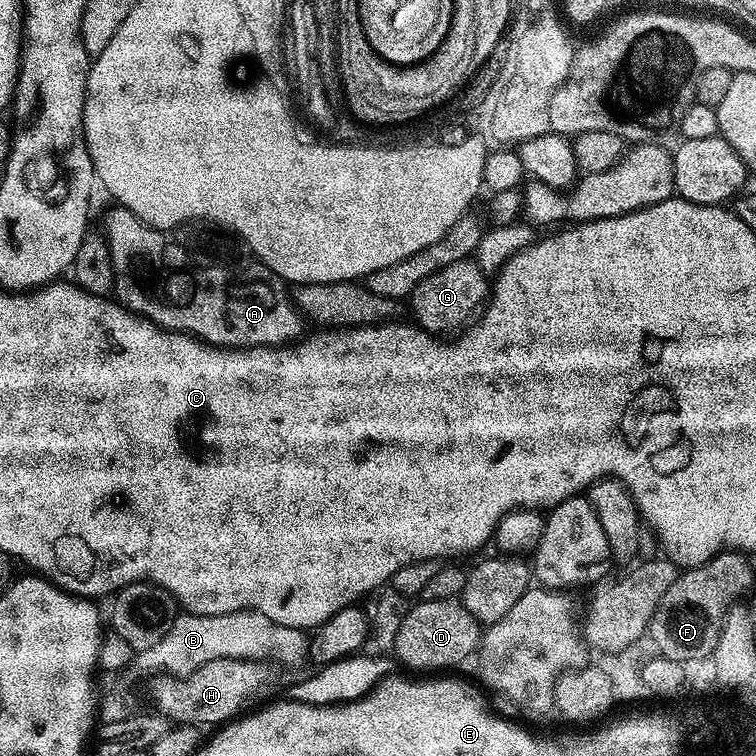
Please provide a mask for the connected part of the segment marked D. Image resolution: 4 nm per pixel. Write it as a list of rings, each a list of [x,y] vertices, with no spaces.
[[[421,599],[409,607],[402,618],[395,642],[394,656],[401,660],[408,668],[452,668],[464,659],[471,657],[480,647],[482,625],[466,610],[459,599],[454,600],[426,600]]]

